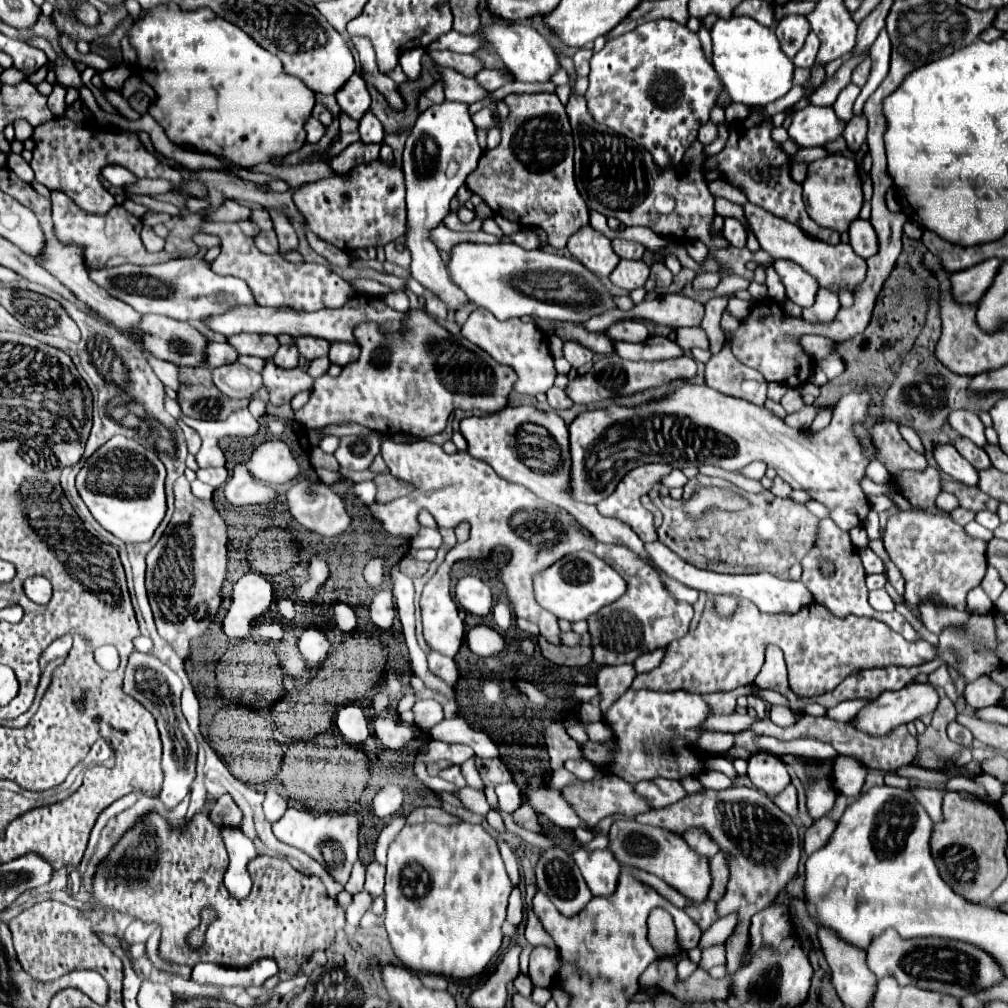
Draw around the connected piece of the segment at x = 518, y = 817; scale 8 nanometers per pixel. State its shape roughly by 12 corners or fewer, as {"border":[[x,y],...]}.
{"border":[[530,807],[512,813],[520,827],[542,833],[538,817]]}

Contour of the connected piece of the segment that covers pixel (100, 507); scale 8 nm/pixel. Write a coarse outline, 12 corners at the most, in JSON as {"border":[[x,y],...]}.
{"border":[[116,435],[80,469],[92,517],[124,543],[166,513],[154,449]]}

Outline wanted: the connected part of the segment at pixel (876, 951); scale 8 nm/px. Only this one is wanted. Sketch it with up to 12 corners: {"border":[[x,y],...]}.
{"border":[[954,939],[870,943],[868,969],[956,999],[1004,981],[984,949]]}

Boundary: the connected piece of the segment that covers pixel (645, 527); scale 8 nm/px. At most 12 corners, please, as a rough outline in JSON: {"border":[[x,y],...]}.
{"border":[[648,463],[626,473],[600,515],[630,525],[644,543],[656,541],[640,497],[672,471]]}

